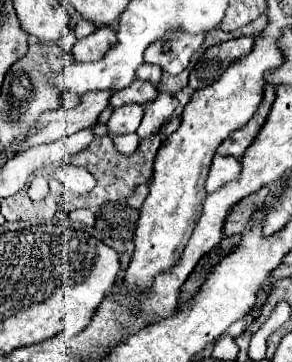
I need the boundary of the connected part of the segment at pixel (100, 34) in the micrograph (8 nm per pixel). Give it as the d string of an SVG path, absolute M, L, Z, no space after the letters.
M110 26L98 28L88 38L74 44L72 54L76 62L92 62L104 58L104 54L116 44L116 32Z

